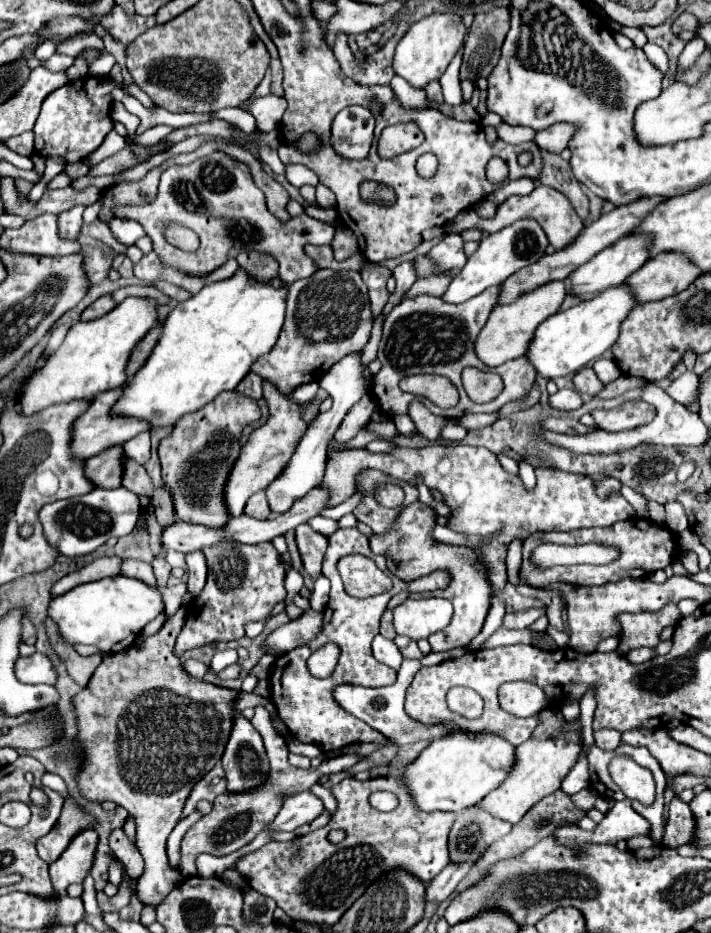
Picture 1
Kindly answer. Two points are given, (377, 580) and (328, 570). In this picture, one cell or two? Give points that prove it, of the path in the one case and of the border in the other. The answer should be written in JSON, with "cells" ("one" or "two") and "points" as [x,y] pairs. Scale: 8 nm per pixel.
{"cells":"two","points":[[340,576],[337,563],[340,561],[340,558],[347,555],[362,555],[366,558],[371,558],[383,572],[389,573]]}

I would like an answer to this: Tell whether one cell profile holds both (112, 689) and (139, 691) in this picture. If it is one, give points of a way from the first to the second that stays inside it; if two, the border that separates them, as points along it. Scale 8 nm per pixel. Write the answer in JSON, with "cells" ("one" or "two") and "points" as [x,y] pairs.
{"cells":"one","points":[[126,686]]}

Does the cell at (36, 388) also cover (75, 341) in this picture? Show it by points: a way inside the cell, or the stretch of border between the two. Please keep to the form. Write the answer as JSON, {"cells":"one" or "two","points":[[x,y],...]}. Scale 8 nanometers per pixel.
{"cells":"one","points":[[67,368]]}

